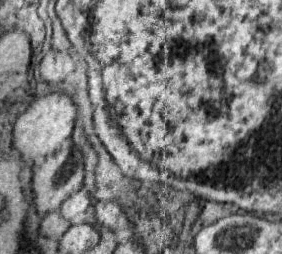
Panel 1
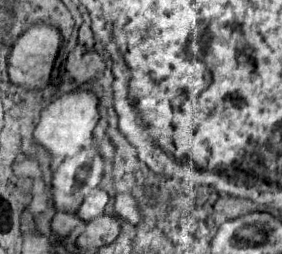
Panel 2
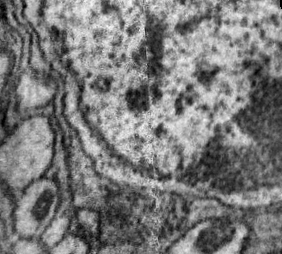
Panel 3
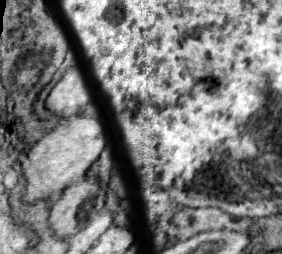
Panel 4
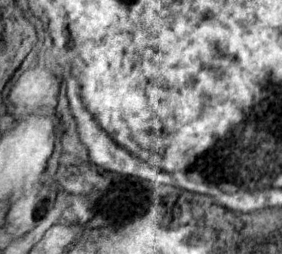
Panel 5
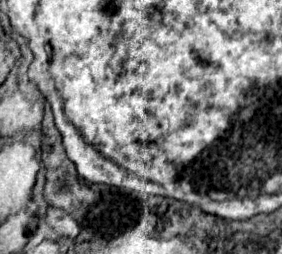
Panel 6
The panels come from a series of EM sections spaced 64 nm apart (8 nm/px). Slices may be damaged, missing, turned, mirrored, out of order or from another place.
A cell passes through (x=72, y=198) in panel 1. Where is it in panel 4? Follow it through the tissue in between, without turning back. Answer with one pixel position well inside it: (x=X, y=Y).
(x=97, y=227)

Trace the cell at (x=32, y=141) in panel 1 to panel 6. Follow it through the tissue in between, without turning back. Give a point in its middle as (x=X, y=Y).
(x=5, y=184)

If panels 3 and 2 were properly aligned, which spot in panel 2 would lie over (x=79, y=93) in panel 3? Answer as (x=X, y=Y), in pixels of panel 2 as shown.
(x=123, y=81)

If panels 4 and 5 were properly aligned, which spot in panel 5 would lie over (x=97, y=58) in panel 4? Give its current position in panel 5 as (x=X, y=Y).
(x=108, y=36)

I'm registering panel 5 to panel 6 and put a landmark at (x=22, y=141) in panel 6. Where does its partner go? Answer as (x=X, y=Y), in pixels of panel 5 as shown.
(x=35, y=125)

